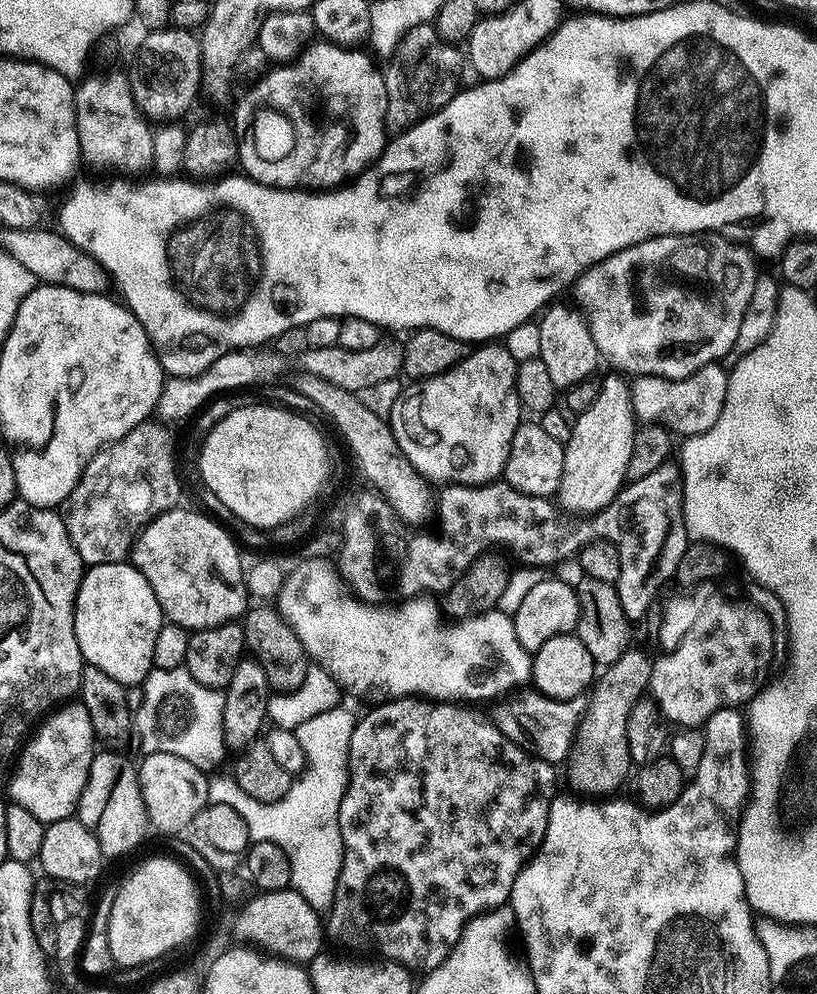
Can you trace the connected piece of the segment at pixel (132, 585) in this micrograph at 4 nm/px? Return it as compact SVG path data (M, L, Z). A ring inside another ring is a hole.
M131 562L94 564L80 579L74 606L74 638L78 638L85 665L110 674L114 682L143 685L157 663L156 643L163 624L166 617L158 606L158 598L154 598L154 590L150 590L150 582Z

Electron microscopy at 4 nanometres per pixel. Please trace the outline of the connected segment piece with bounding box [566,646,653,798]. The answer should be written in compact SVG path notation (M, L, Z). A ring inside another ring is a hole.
M632 646L622 654L622 658L618 658L618 662L607 665L599 673L594 684L596 700L594 696L572 747L572 754L566 761L573 793L588 798L604 798L619 793L616 791L623 786L628 771L630 776L634 765L630 758L630 746L626 742L626 722L630 718L630 710L634 710L639 700L645 699L652 677L652 662L651 655L647 656L642 649Z

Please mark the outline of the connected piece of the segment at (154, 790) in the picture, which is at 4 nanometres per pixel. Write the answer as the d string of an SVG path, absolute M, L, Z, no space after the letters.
M150 754L141 761L138 764L140 789L149 825L168 836L183 833L190 818L209 804L208 776L198 766L186 762L186 758L178 758L178 754Z

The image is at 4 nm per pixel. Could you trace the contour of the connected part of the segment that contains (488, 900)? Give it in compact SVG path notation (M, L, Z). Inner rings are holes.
M401 696L385 701L385 704L370 709L365 716L361 715L354 726L354 734L350 734L348 789L338 810L344 864L340 868L334 902L326 913L326 932L331 939L333 936L352 948L369 948L372 951L369 953L404 964L413 973L427 974L442 966L442 962L458 942L462 930L475 916L481 916L492 908L503 908L511 901L514 878L518 878L546 834L552 799L558 795L557 769L545 760L539 760L528 749L519 748L506 734L500 732L499 723L493 717L491 720L471 703L441 702L422 696Z

